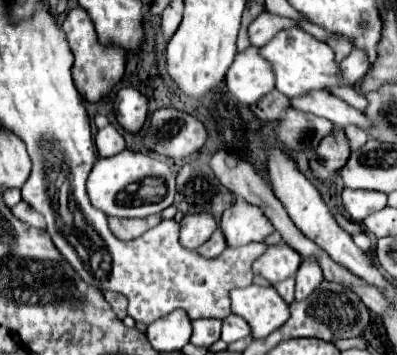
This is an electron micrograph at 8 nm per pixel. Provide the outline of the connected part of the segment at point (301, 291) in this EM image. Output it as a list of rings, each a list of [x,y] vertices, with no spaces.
[[[306,258],[302,260],[298,272],[296,272],[296,300],[304,300],[308,298],[308,294],[312,294],[316,290],[316,286],[320,286],[320,282],[324,280],[320,266],[314,262],[314,258]]]

